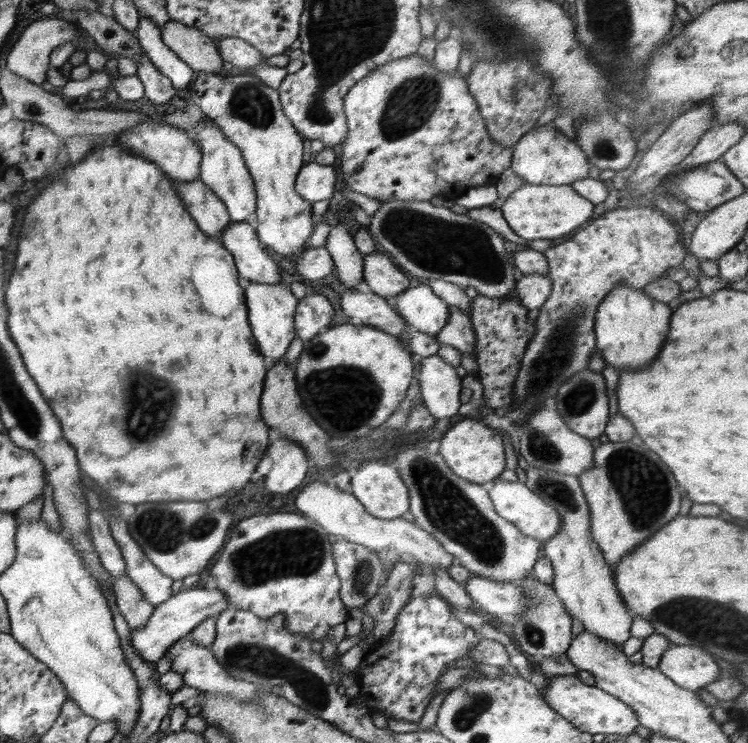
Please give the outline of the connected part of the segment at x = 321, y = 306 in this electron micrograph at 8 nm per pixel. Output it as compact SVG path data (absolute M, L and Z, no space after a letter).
M310 294L298 301L294 313L295 336L300 340L310 340L322 328L330 324L334 317L334 309L330 301L320 294Z

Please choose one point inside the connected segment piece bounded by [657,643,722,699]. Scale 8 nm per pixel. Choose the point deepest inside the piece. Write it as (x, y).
(691, 668)

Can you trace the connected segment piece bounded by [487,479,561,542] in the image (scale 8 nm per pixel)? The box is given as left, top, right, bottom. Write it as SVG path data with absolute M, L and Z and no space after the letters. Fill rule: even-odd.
M498 479L488 485L487 489L496 513L508 520L508 522L513 522L522 531L522 534L542 542L550 541L554 536L557 536L561 524L560 513L548 506L548 503L544 502L543 498L529 490L525 484L518 481L507 482Z

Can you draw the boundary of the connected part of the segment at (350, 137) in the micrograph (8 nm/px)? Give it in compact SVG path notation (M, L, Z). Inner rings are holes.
M418 54L388 62L385 66L380 66L380 69L372 70L371 73L366 74L362 80L356 82L348 90L343 107L344 113L346 113L348 134L346 134L346 140L343 142L342 166L340 168L342 168L346 183L354 192L361 192L361 194L377 201L430 201L434 196L440 194L452 194L452 198L456 198L456 194L463 196L468 189L482 185L495 185L500 179L500 173L510 169L513 157L512 148L504 148L504 146L500 146L498 142L494 142L490 138L486 124L484 124L484 120L480 116L478 104L476 104L474 96L470 94L466 80L462 78L459 72L446 74L446 72L438 70L433 66L433 62L426 63Z

